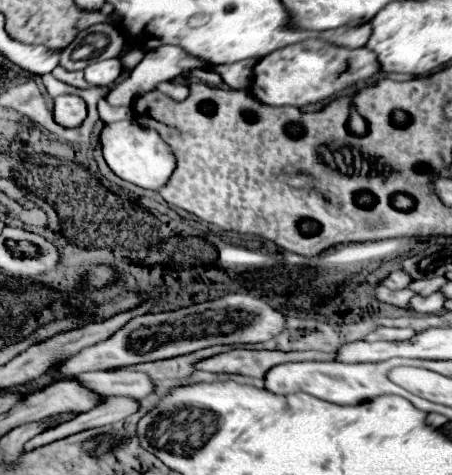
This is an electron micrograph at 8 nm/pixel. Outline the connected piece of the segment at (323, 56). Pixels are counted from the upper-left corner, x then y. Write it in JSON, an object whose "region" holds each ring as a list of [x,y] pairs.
{"region":[[[302,41],[300,45],[290,45],[288,49],[278,49],[276,53],[262,57],[254,65],[254,81],[250,91],[266,105],[302,107],[332,97],[348,85],[366,81],[378,71],[380,65],[376,55],[368,49],[342,49],[324,41]]]}

